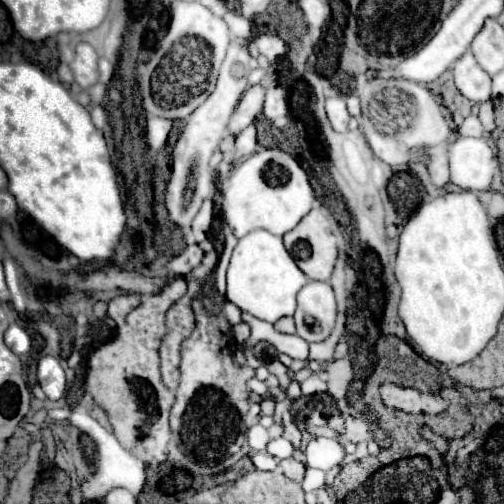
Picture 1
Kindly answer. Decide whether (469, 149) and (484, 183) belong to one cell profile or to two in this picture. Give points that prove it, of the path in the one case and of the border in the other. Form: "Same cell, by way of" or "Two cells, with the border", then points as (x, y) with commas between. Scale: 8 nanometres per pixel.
Same cell, by way of (478, 166)

